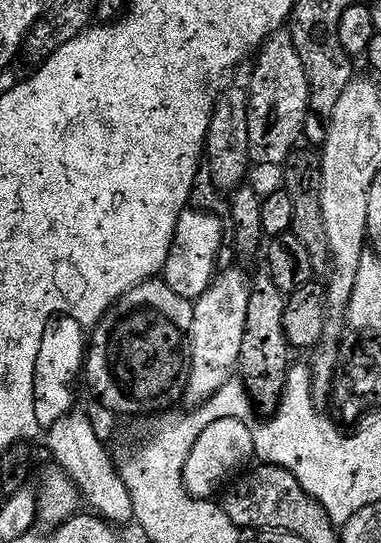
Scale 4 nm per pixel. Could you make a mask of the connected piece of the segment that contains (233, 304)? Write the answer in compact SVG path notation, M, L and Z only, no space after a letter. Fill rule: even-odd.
M228 267L224 272L221 270L200 299L195 300L188 334L188 385L183 394L190 404L202 404L233 376L242 353L242 333L246 333L249 290L249 276L244 276L236 267Z

